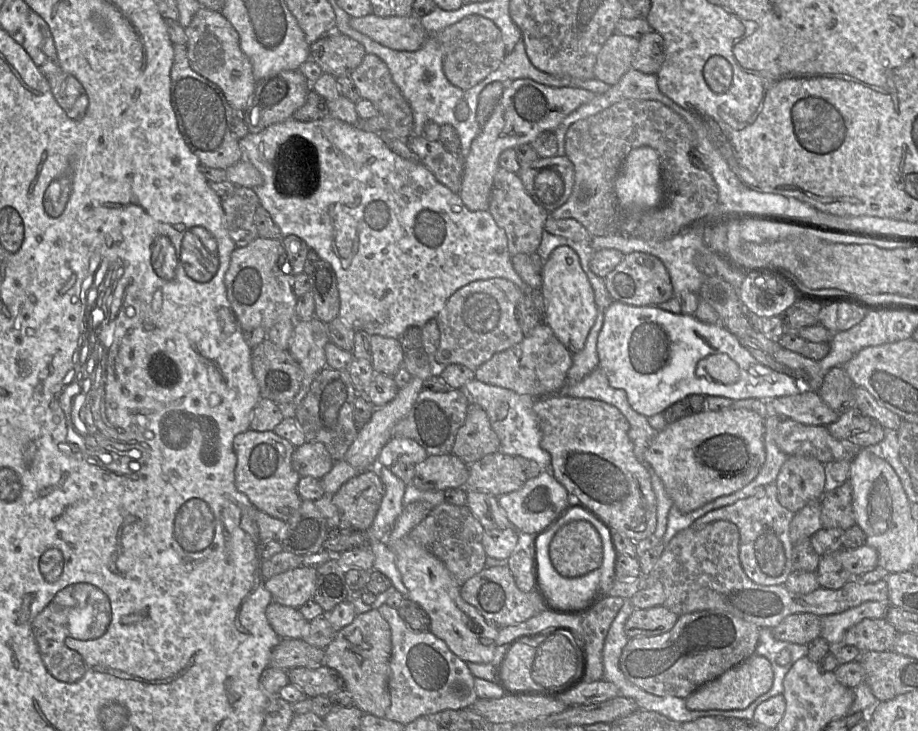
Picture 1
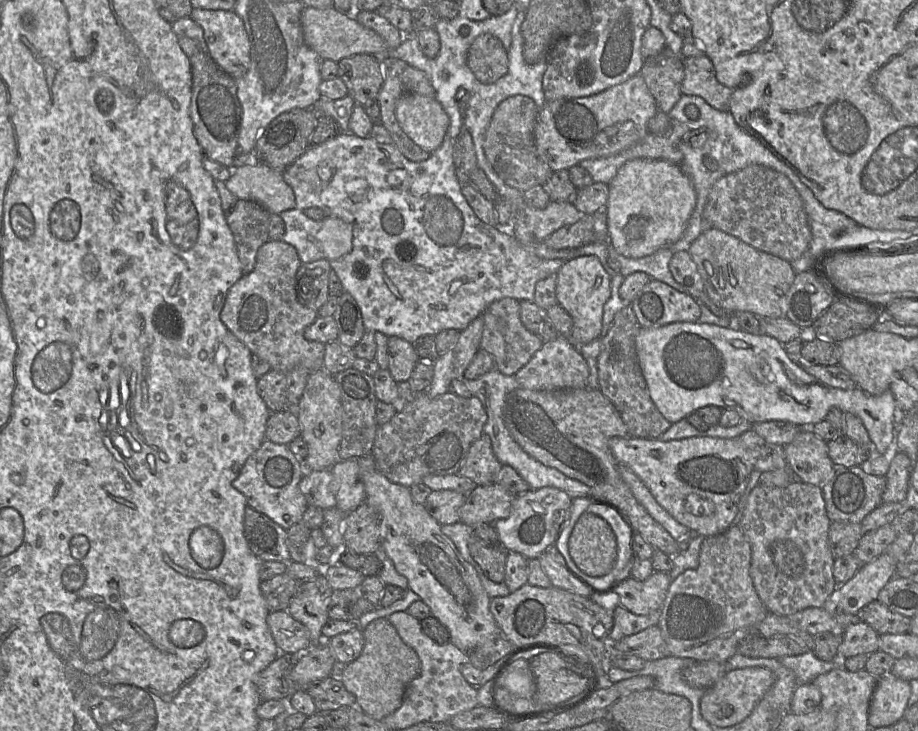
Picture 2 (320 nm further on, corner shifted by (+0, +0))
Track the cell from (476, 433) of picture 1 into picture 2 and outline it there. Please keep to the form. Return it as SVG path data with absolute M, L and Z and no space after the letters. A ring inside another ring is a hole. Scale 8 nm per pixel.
M483 435L469 448L467 457L458 474L469 478L476 485L489 485L498 482L502 464L493 453L491 440Z

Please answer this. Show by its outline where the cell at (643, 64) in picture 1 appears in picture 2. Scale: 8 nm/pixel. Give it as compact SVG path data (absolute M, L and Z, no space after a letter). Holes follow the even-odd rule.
M691 56L683 59L683 65L682 94L699 96L715 109L728 112L732 90L717 80L712 61L707 56Z

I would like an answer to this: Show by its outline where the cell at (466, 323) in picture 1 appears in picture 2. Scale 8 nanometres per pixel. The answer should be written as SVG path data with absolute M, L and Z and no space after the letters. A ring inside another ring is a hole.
M506 297L489 304L482 314L484 327L480 349L492 355L495 369L507 376L514 376L524 367L533 355L542 347L543 341L539 335L530 332L520 318L519 301Z

